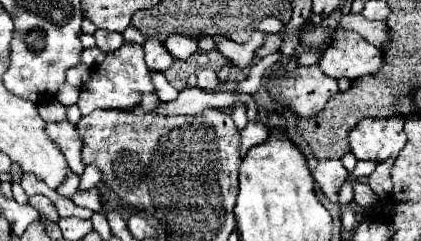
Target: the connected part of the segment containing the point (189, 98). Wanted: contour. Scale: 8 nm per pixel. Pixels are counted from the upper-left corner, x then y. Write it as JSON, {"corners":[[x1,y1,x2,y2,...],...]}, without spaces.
{"corners":[[199,87,183,89,175,101,159,103,155,111,159,111,159,115,197,115,209,107,223,109,233,107,235,103,247,106,248,122,258,121,257,106,251,95,237,95,231,91,203,91]]}

